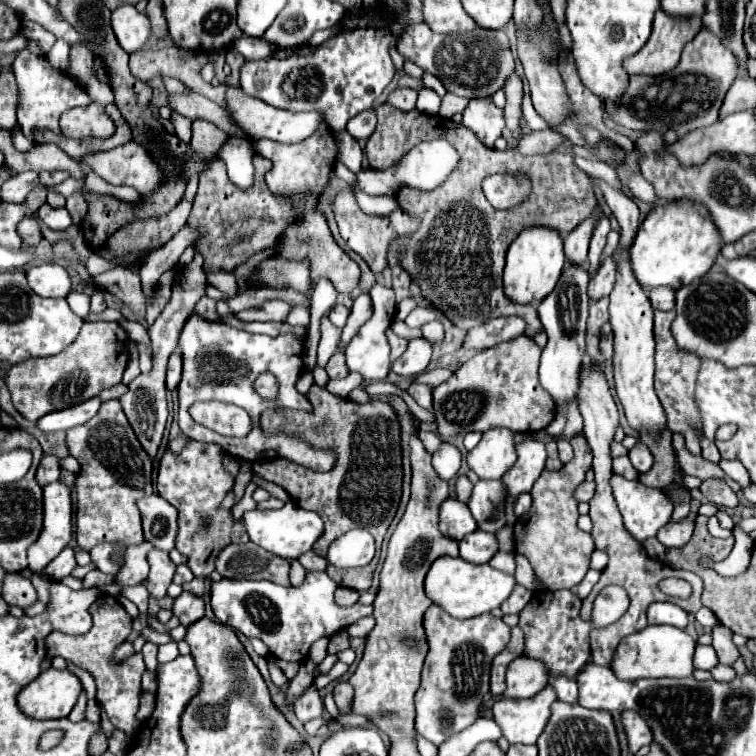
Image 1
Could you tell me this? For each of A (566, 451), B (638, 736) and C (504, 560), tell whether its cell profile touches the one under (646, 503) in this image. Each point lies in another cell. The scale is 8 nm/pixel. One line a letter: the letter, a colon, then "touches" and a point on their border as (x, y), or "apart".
A: apart
B: apart
C: apart

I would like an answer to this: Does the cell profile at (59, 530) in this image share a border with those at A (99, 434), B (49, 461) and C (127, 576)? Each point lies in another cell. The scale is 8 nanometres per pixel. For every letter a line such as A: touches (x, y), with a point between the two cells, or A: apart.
A: touches (73, 526)
B: touches (50, 481)
C: apart

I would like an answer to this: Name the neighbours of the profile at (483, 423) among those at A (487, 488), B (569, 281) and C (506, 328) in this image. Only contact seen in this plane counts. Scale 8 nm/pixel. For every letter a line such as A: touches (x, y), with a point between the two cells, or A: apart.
A: apart
B: touches (545, 391)
C: touches (500, 342)

